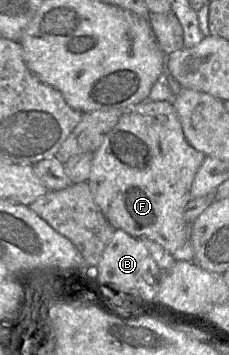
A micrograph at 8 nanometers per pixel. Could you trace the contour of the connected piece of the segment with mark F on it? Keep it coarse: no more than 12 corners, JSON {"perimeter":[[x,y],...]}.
{"perimeter":[[171,102],[127,107],[87,182],[115,229],[173,254],[206,155]]}

